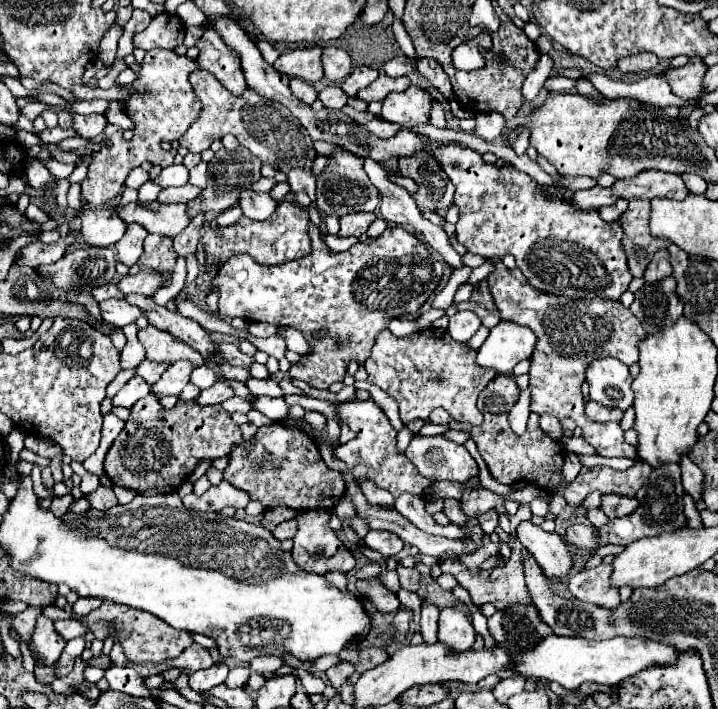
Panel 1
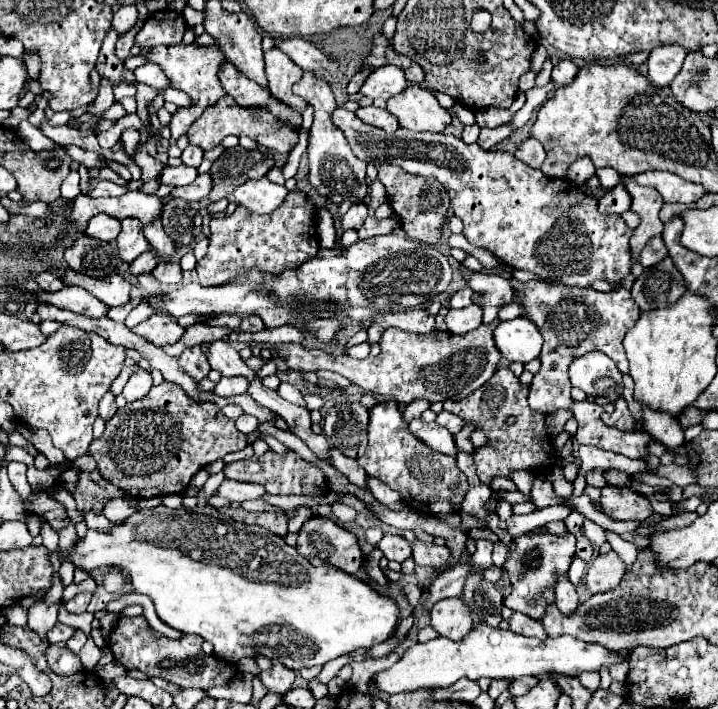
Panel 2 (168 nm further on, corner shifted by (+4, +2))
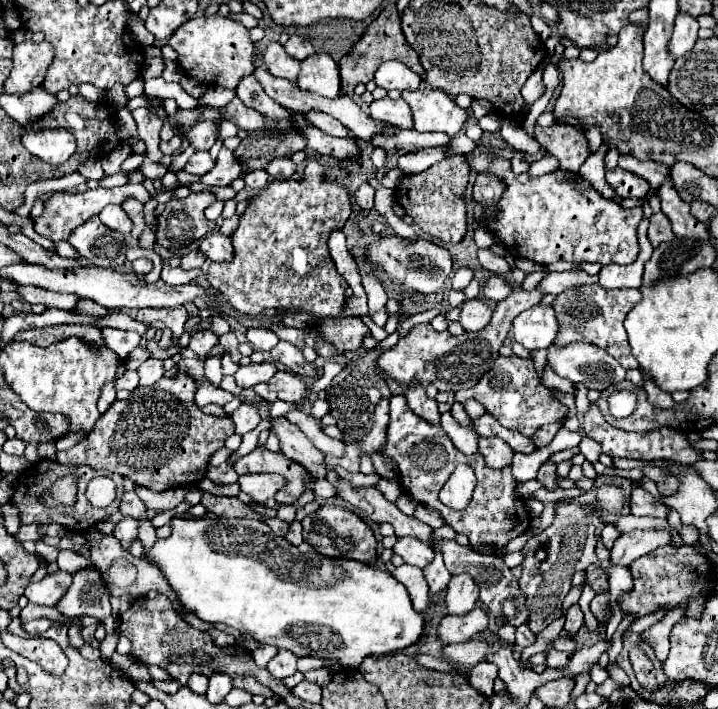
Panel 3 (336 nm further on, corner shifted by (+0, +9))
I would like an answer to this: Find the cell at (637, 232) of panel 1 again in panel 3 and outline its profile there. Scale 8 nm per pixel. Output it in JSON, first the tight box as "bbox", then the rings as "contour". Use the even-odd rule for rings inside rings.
{"bbox":[619,157,669,197],"contour":[[[619,157],[619,167],[625,169],[625,171],[631,171],[635,173],[637,177],[645,179],[649,183],[649,193],[647,197],[655,197],[657,189],[663,185],[667,173],[669,173],[669,167],[667,165],[659,165],[655,161],[635,161],[635,157]]]}

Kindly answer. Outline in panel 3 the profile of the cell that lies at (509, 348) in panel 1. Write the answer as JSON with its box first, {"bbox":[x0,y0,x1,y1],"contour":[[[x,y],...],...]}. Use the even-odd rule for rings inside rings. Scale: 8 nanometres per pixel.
{"bbox":[513,305,557,349],"contour":[[[535,305],[519,313],[513,321],[513,339],[527,349],[541,349],[553,343],[557,335],[557,319],[553,307]]]}

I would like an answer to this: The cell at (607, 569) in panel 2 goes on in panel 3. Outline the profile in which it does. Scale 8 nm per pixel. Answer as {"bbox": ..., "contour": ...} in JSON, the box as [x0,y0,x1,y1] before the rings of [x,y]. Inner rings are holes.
{"bbox":[609,531,671,567],"contour":[[[631,531],[621,535],[609,551],[611,565],[629,567],[635,559],[647,555],[659,545],[667,545],[671,539],[669,531]]]}

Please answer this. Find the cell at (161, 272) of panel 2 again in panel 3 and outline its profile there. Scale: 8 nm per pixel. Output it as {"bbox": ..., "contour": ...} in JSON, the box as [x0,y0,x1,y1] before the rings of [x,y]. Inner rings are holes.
{"bbox":[179,251,205,271],"contour":[[[191,251],[191,253],[187,253],[187,255],[181,257],[181,265],[179,267],[185,269],[185,271],[189,271],[189,269],[203,267],[203,263],[205,263],[205,255],[199,253],[199,251]]]}

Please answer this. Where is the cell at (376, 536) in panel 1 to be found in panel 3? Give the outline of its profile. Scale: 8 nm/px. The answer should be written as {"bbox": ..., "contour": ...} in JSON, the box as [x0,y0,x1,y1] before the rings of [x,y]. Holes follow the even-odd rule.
{"bbox":[393,537,433,567],"contour":[[[397,537],[397,543],[393,545],[393,553],[401,555],[405,563],[415,567],[425,567],[433,559],[433,547],[427,547],[411,537]]]}

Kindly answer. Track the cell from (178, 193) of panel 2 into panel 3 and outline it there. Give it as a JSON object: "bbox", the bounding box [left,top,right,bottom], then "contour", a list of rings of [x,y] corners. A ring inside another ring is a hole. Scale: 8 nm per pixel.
{"bbox":[199,149,243,187],"contour":[[[221,149],[215,161],[215,167],[207,171],[203,177],[199,177],[199,181],[209,187],[225,187],[225,185],[231,185],[241,175],[243,175],[243,167],[235,161],[235,157],[231,157],[231,151]]]}

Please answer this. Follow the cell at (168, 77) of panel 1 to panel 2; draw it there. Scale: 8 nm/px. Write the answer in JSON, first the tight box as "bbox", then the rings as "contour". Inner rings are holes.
{"bbox":[147,44,227,140],"contour":[[[173,44],[173,46],[159,46],[159,48],[153,48],[151,54],[147,54],[147,60],[149,62],[155,62],[161,66],[161,70],[167,74],[167,78],[171,80],[173,88],[177,90],[183,90],[187,92],[195,106],[191,108],[179,108],[175,114],[173,114],[173,120],[171,120],[171,136],[177,140],[181,134],[185,134],[189,130],[189,126],[199,118],[199,114],[215,104],[219,98],[225,96],[225,90],[219,82],[219,72],[221,72],[221,66],[227,62],[227,58],[223,56],[221,48],[217,44],[211,44],[211,46],[199,46],[199,44]]]}

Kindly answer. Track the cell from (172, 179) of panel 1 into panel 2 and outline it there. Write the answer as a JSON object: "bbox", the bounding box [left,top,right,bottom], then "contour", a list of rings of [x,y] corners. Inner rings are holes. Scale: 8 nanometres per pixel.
{"bbox":[161,164,197,186],"contour":[[[185,164],[177,168],[163,168],[161,172],[161,182],[163,184],[173,184],[173,186],[187,186],[197,178],[197,168],[189,168]]]}

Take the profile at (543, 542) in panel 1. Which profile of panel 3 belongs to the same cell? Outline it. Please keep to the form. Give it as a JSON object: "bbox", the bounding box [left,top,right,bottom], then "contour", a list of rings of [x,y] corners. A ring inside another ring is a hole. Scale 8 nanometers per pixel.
{"bbox":[565,605,583,633],"contour":[[[571,605],[571,609],[567,609],[565,613],[565,629],[569,633],[577,633],[583,625],[583,611],[579,605]]]}

